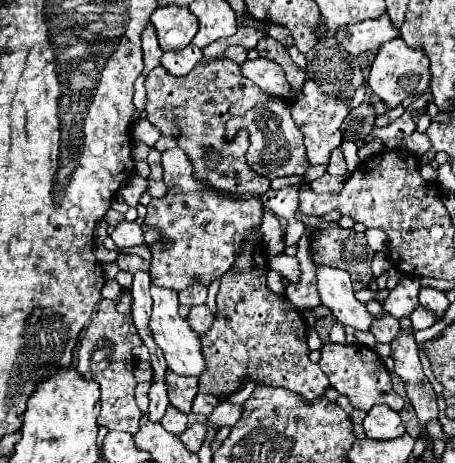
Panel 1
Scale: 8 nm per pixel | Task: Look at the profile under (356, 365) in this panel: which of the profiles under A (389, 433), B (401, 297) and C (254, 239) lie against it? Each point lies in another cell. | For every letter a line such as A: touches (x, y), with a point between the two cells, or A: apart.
A: touches (383, 404)
B: apart
C: touches (325, 375)

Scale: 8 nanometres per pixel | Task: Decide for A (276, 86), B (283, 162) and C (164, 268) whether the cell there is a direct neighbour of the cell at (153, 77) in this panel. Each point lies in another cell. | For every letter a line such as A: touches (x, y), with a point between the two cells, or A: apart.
A: touches (254, 82)
B: touches (242, 116)
C: touches (192, 166)

